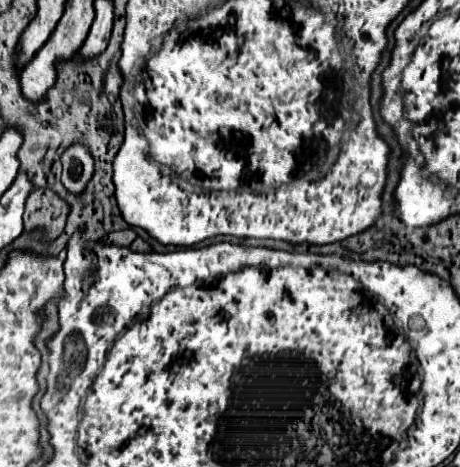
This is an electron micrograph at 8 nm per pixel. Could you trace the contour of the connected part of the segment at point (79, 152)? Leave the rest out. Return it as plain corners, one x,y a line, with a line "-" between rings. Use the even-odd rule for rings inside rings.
80,144
68,148
64,154
62,154
62,184
74,192
74,194
80,194
86,186
86,182
90,180
92,172
94,172
94,160
92,156
88,154
88,150

